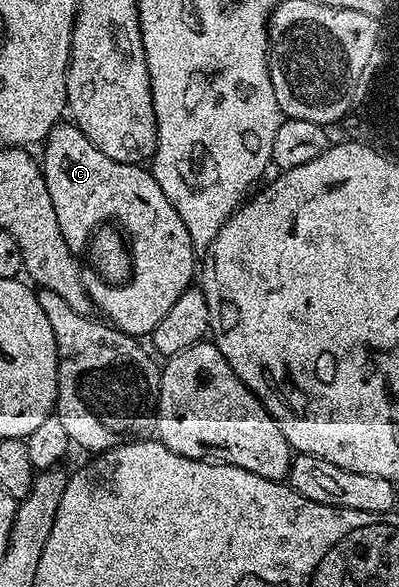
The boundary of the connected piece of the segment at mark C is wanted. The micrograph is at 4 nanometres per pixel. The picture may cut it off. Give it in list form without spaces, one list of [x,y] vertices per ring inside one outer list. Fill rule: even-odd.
[[[60,121],[43,140],[41,150],[49,201],[53,201],[53,213],[57,213],[65,245],[73,252],[82,252],[96,227],[108,220],[118,224],[129,240],[131,277],[125,285],[92,282],[89,294],[94,310],[100,311],[98,314],[117,331],[136,337],[150,336],[197,275],[197,248],[189,237],[189,229],[185,229],[185,221],[181,221],[169,197],[161,193],[161,185],[157,185],[146,166],[118,163],[105,157],[74,122]]]

